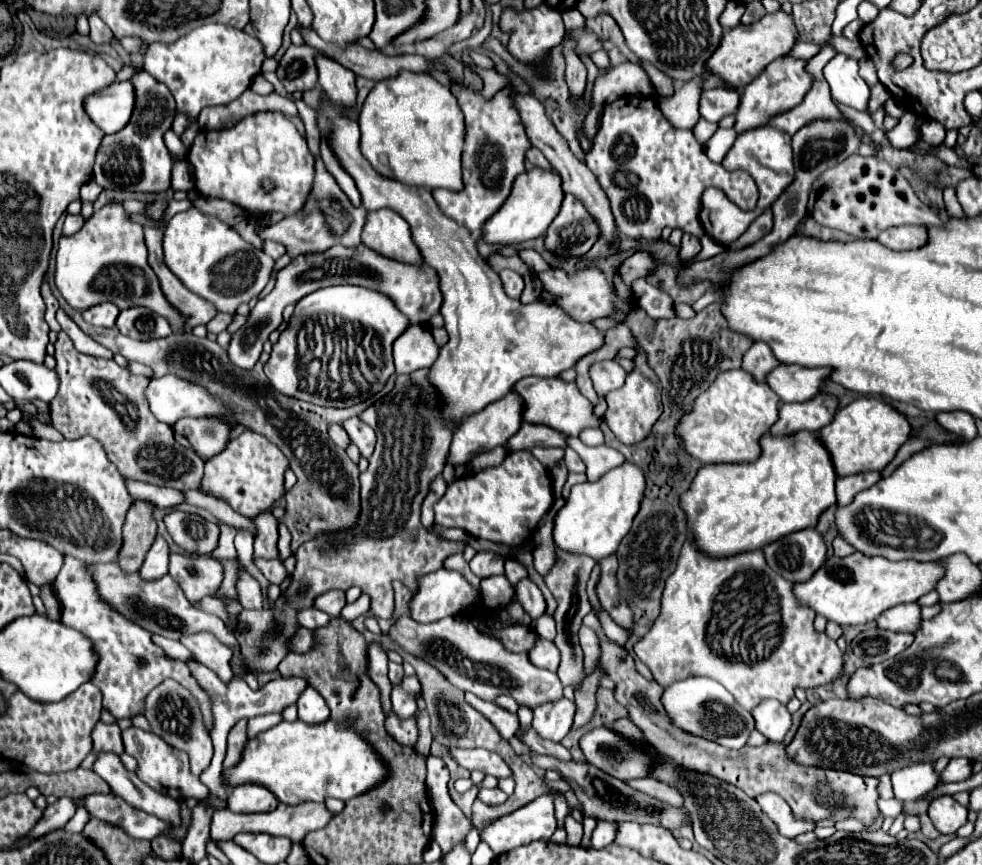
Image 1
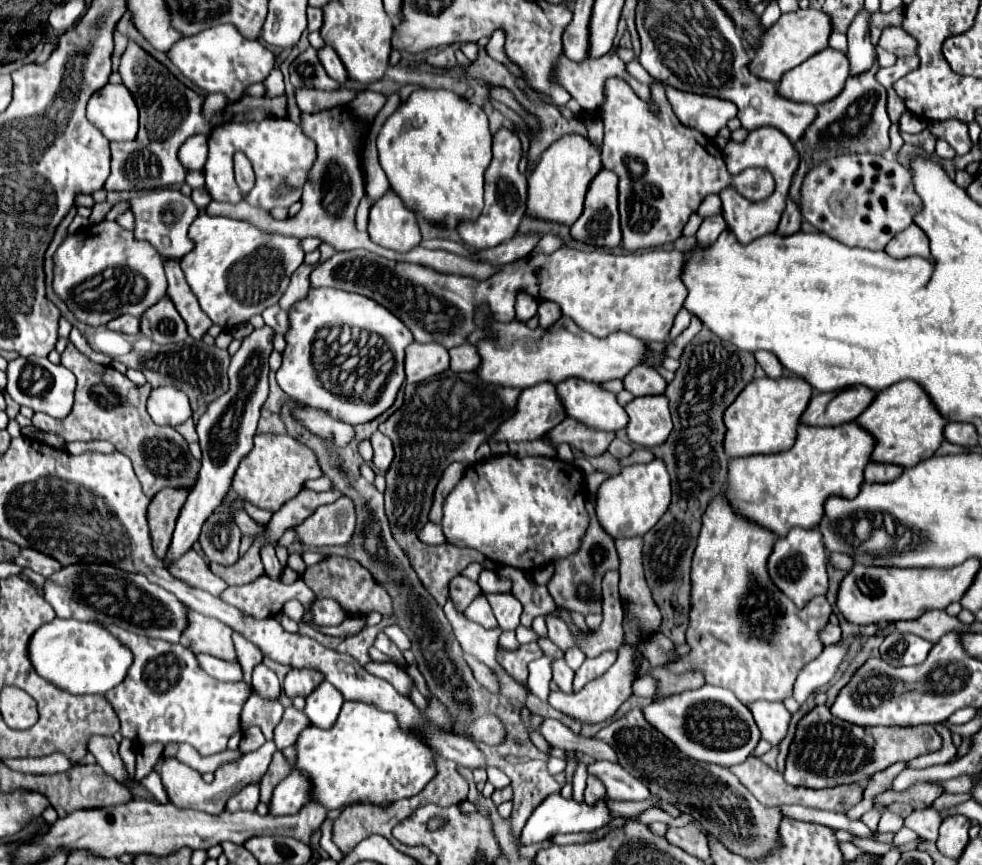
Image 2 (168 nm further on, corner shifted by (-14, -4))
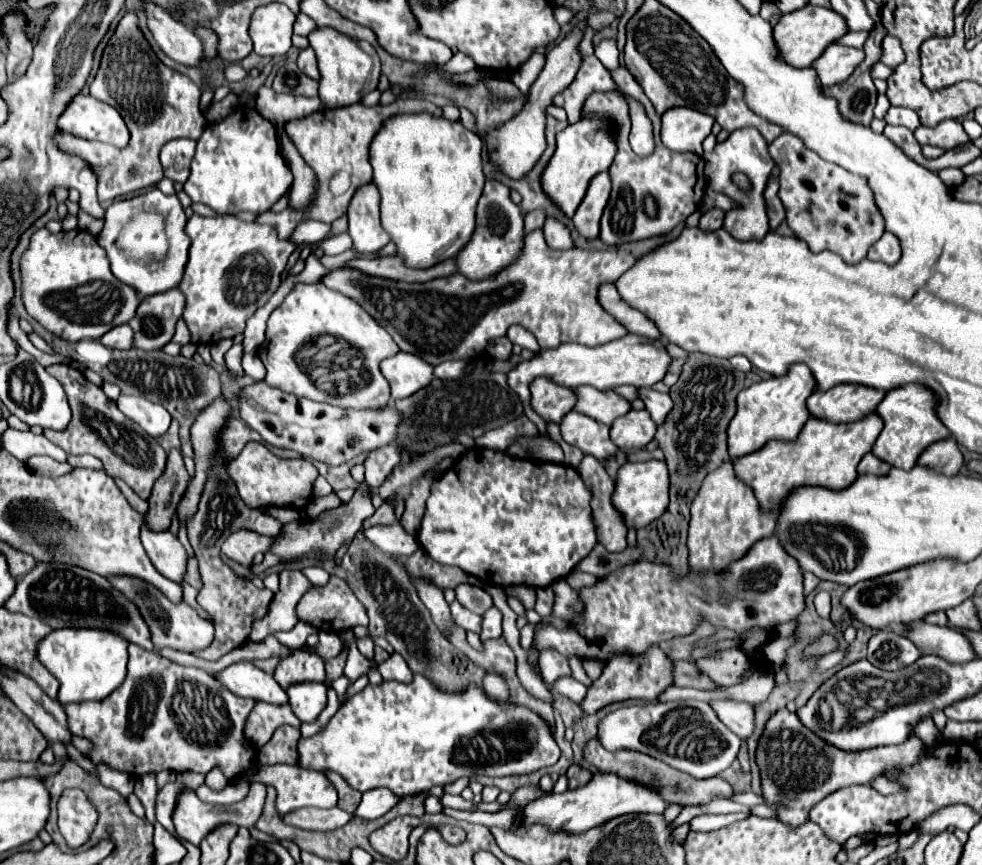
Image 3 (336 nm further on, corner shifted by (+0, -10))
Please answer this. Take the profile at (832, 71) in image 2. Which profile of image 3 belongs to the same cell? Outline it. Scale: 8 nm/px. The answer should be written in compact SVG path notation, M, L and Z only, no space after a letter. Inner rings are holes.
M832 44L812 64L812 68L816 68L816 72L820 76L820 82L826 88L828 84L844 82L862 62L864 62L864 50L862 48Z

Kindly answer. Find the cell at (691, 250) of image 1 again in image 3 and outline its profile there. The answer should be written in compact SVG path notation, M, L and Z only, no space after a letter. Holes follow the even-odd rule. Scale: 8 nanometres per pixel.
M712 208L712 210L708 210L702 218L700 218L700 228L702 230L718 230L718 228L722 228L722 222L724 222L724 210L720 210L720 208Z

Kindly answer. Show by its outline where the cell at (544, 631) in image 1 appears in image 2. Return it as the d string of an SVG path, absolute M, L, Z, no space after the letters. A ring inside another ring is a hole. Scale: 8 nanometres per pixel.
M568 648L568 654L564 654L564 658L566 658L566 662L568 662L568 666L570 666L572 670L578 670L586 656L582 654L580 648Z

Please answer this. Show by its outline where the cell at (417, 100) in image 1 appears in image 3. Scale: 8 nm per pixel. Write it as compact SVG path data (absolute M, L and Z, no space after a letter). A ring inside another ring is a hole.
M398 114L392 120L386 120L382 124L380 132L374 136L372 146L370 146L370 162L372 162L372 168L374 168L374 184L378 186L380 196L382 196L380 198L382 226L384 226L384 230L388 230L392 242L396 244L398 256L404 260L404 264L408 268L432 268L432 266L436 266L444 260L456 258L458 252L470 242L474 228L476 228L476 204L478 204L478 198L482 196L482 188L484 188L484 180L486 180L484 170L482 170L480 152L482 152L482 140L476 134L472 134L470 130L466 130L460 122L450 122L446 118L434 118L434 116L428 116L428 114Z

